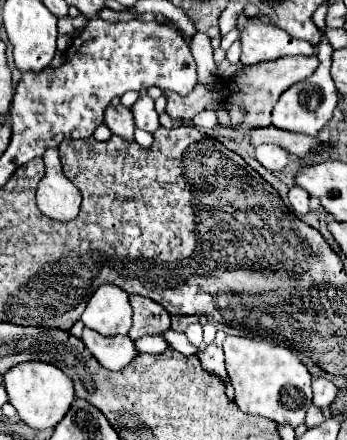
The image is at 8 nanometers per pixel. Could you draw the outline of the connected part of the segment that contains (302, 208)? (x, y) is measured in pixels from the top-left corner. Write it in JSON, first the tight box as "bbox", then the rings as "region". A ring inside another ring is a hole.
{"bbox":[288,186,309,216],"region":[[[293,186],[293,188],[289,190],[288,200],[290,207],[295,214],[303,216],[303,214],[309,212],[309,194],[307,194],[303,188]]]}

